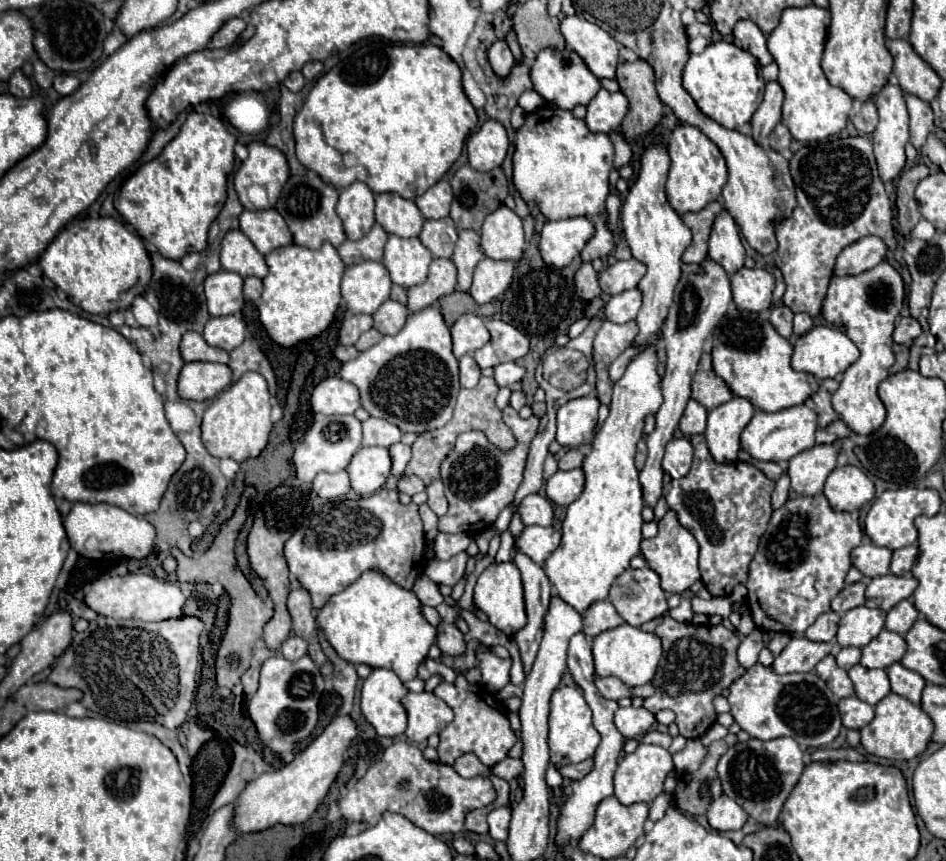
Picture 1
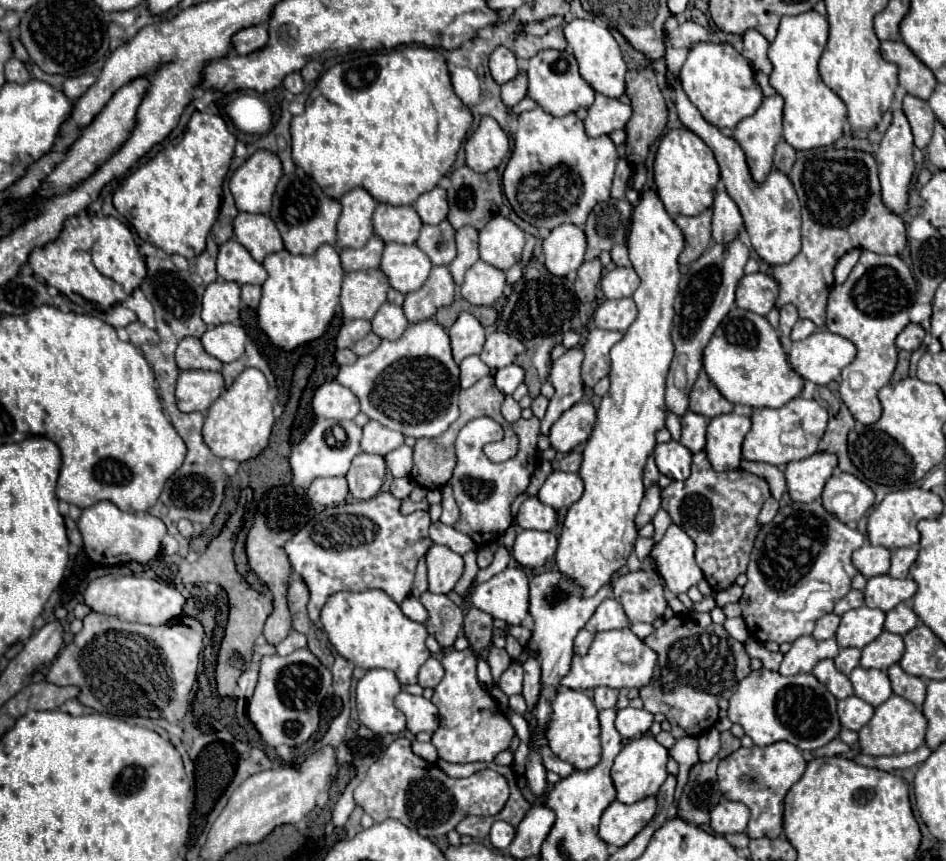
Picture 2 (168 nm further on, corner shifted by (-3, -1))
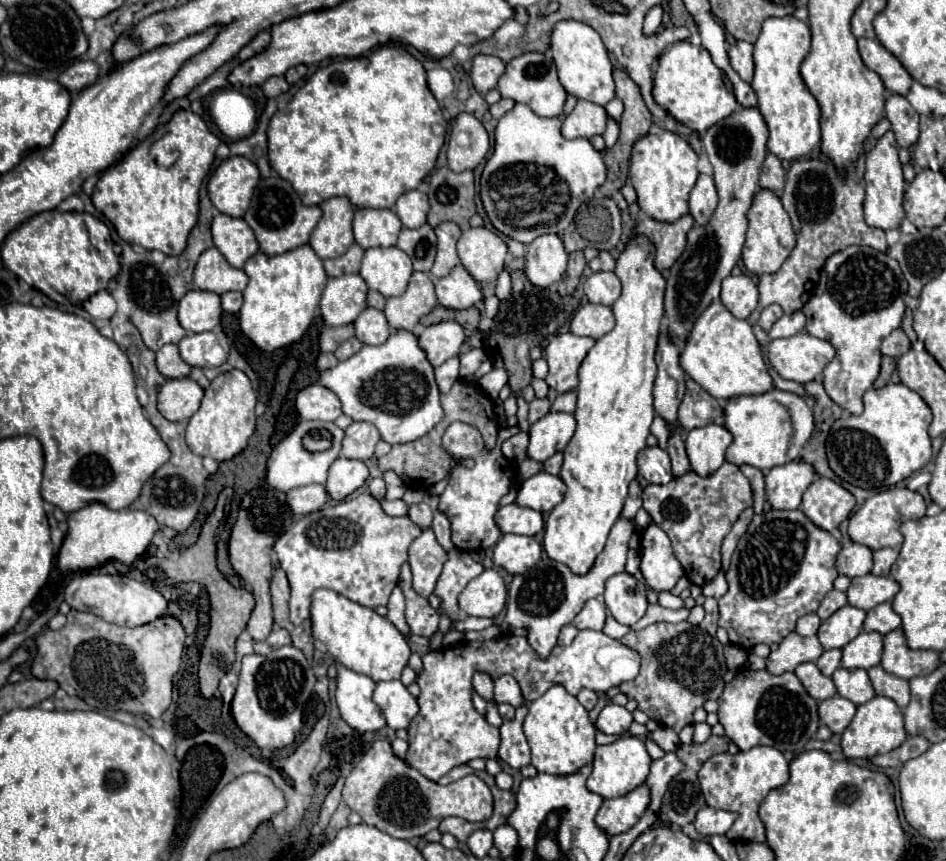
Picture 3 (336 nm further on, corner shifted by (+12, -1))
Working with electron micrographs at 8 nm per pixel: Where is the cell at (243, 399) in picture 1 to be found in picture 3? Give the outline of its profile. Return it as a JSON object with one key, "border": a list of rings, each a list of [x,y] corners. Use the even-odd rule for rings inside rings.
{"border":[[[230,370],[218,374],[210,386],[204,390],[200,410],[190,418],[186,426],[188,448],[198,456],[210,456],[218,462],[234,458],[248,444],[248,438],[254,434],[256,424],[256,394],[248,376],[242,370]]]}

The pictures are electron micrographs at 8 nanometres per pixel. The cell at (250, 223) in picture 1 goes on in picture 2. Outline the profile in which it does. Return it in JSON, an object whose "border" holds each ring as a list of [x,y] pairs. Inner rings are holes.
{"border":[[[239,212],[233,224],[233,232],[237,242],[243,244],[257,262],[263,262],[267,254],[285,248],[275,222],[271,222],[271,218],[265,214]]]}

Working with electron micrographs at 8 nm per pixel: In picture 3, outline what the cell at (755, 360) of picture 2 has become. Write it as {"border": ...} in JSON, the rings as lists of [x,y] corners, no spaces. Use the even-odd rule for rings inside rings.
{"border":[[[720,300],[712,302],[696,318],[694,328],[690,330],[680,352],[680,366],[714,398],[764,394],[774,388],[752,326],[732,316]]]}

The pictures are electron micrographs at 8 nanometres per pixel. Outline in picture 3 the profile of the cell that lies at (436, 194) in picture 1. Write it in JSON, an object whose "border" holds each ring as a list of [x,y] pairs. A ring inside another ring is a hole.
{"border":[[[410,190],[396,202],[396,214],[406,228],[420,228],[422,224],[426,224],[428,208],[428,198],[420,190]]]}

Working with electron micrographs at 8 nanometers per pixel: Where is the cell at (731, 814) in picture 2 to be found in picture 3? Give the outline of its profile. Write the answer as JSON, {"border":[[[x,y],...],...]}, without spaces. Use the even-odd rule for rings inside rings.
{"border":[[[706,806],[696,814],[694,826],[700,836],[714,836],[714,834],[726,834],[734,820],[736,820],[736,814]]]}

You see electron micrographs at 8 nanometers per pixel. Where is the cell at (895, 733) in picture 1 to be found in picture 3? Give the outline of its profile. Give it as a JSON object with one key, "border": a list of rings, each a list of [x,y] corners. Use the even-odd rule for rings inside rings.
{"border":[[[874,696],[870,702],[860,704],[856,716],[842,734],[842,752],[846,758],[874,758],[876,754],[886,754],[898,748],[906,740],[904,714],[894,700],[886,696]]]}

